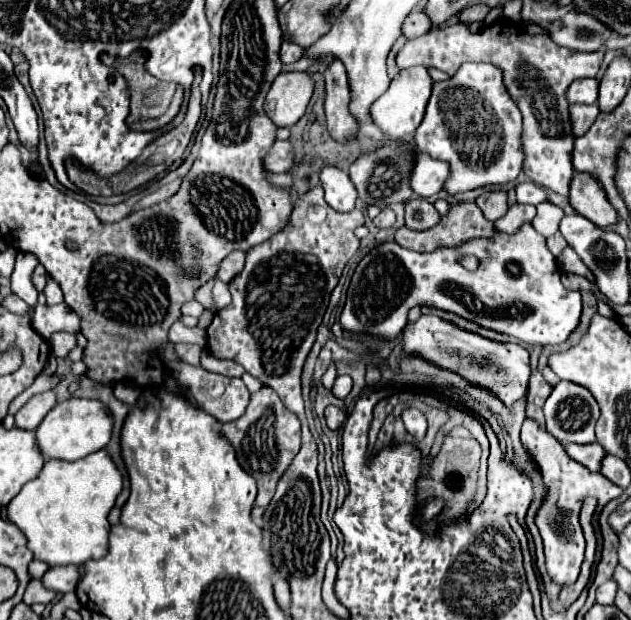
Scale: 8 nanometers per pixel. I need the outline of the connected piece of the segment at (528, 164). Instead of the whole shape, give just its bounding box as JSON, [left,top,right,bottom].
[396,19,604,197]

